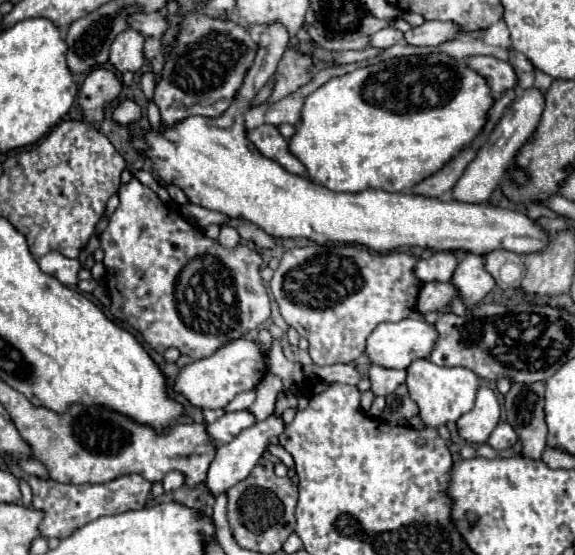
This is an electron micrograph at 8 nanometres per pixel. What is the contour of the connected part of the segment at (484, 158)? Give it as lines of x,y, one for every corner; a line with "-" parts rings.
536,86
526,88
522,92
522,96
516,98
510,104
510,110
502,116
502,120
496,124
496,128
488,136
486,144
478,150
474,162
470,162
466,166
462,178
454,186
454,200
458,200
458,202
472,202
472,204
486,202
490,198
490,194
502,182
506,166
516,158
516,154
520,152
520,148
530,140
530,136
538,128
542,112
544,112
544,92
540,88
536,88

